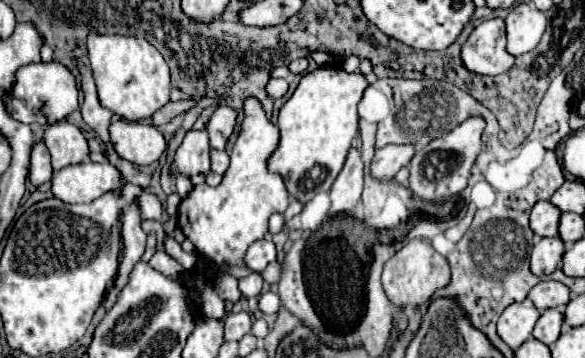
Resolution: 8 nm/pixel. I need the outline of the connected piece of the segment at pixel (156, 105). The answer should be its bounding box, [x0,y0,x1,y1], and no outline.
[88,35,170,121]

